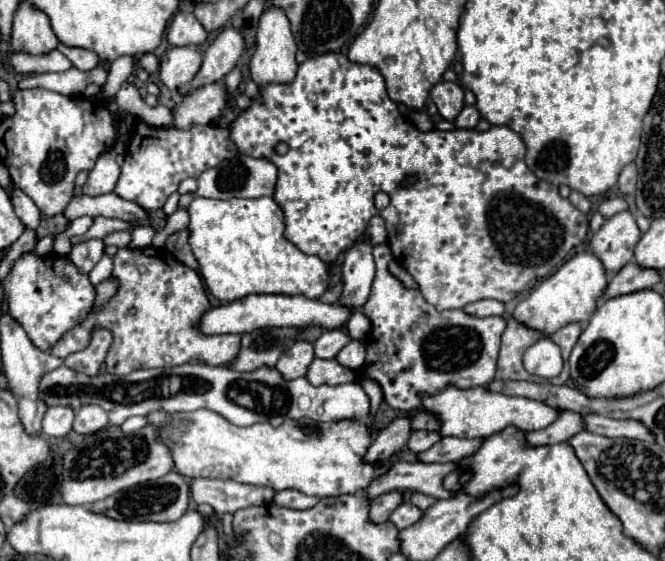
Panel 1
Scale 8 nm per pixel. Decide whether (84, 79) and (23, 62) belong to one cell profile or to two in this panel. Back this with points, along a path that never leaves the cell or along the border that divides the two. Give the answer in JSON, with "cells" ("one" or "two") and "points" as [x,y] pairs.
{"cells":"two","points":[[35,74],[43,74],[48,72],[65,72],[72,68]]}

